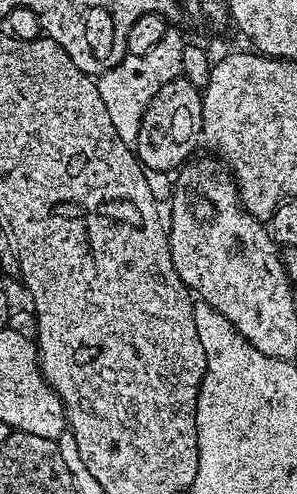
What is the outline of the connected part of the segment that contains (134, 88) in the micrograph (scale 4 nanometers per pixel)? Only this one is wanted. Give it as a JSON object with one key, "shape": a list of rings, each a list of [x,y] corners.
{"shape":[[[168,28],[164,32],[164,40],[160,40],[160,44],[155,44],[149,52],[144,52],[144,56],[127,54],[116,64],[116,68],[104,72],[97,79],[100,100],[104,100],[104,108],[108,108],[108,117],[112,119],[112,128],[116,128],[118,138],[124,140],[124,144],[133,147],[137,143],[140,120],[152,96],[156,96],[164,84],[182,77],[184,48],[187,44],[187,39],[182,39],[180,31]]]}

